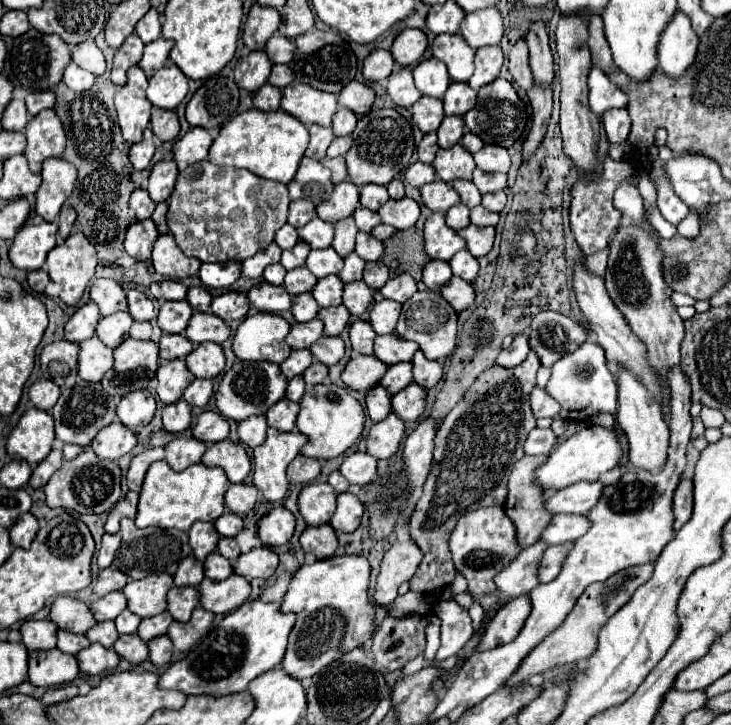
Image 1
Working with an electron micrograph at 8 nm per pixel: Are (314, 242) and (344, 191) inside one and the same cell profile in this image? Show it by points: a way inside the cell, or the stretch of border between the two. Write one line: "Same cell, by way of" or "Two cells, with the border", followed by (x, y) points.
Two cells, with the border (316, 215), (319, 218), (321, 218), (321, 220), (328, 222), (330, 225), (334, 225)

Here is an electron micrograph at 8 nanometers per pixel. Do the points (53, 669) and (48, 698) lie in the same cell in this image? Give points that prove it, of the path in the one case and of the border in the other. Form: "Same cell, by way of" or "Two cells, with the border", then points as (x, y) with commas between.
Two cells, with the border (43, 690), (70, 684)

